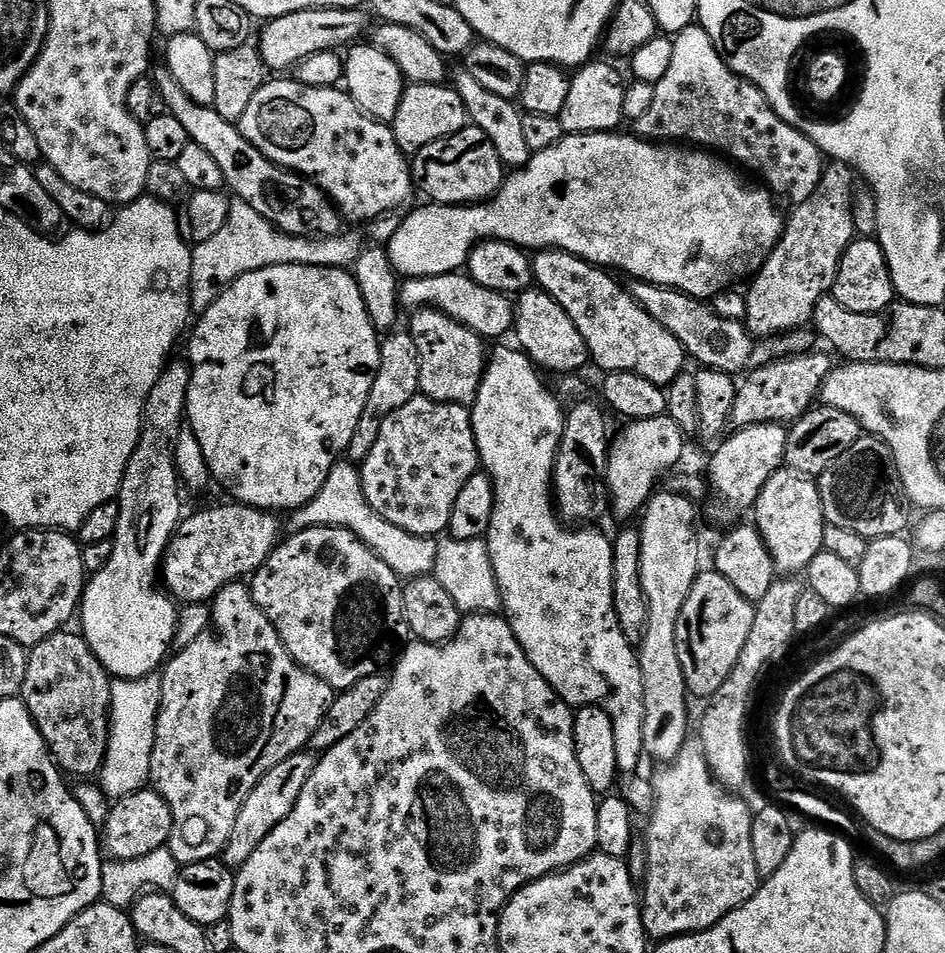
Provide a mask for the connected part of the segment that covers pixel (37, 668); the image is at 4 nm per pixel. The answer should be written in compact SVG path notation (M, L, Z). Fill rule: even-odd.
M61 630L50 634L50 638L28 649L26 682L22 682L20 696L26 710L30 710L34 726L38 726L42 734L49 756L55 760L61 773L69 777L72 775L80 776L76 778L92 778L99 773L104 764L104 751L108 743L108 718L112 703L112 680L81 633L76 630L68 631L72 630Z

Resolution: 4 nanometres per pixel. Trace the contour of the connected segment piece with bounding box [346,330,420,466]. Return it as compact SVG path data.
M393 331L385 335L380 342L380 365L378 374L374 378L374 386L370 386L370 398L366 398L366 410L362 418L358 418L358 430L354 430L354 438L350 438L346 456L351 463L359 466L364 459L374 450L374 442L378 439L381 419L394 410L406 406L420 392L420 359L418 346L414 346L411 331Z

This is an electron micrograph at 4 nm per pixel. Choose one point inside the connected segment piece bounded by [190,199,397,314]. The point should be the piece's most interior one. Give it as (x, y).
(245, 242)

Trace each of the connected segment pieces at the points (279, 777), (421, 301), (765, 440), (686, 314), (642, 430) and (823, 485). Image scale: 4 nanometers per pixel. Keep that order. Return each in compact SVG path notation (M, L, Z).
M311 751L296 752L286 762L274 766L261 778L250 790L242 810L234 818L234 828L230 830L230 838L224 846L222 853L222 863L225 868L238 870L262 846L262 841L266 839L266 834L282 822L294 810L294 802L298 802L298 794L302 794L302 786L306 784L306 778L310 776L316 765L317 757Z
M463 271L437 276L409 276L399 285L399 292L401 309L435 308L454 322L474 330L488 342L506 335L507 332L509 335L516 326L515 303L505 293L486 290L486 286L474 282L474 278Z
M759 424L733 431L715 449L717 452L713 454L712 461L708 464L706 480L710 485L711 495L713 492L720 499L722 515L736 516L747 508L748 511L755 509L762 486L766 486L766 482L770 482L770 478L784 464L787 441L788 428L785 425Z
M636 282L630 288L632 296L657 322L662 322L678 342L682 342L685 353L692 356L705 369L729 374L747 374L753 368L773 364L776 360L787 360L790 356L803 356L813 347L814 336L807 327L783 332L780 336L757 338L741 321L722 318L712 309L711 303L696 300L674 288L663 288L661 284Z
M667 414L658 418L633 420L620 437L611 441L608 450L608 494L610 512L616 516L639 517L647 506L653 493L657 491L656 483L663 472L668 472L684 456L686 434Z
M861 435L860 440L854 442L850 450L846 450L846 454L834 458L832 465L819 476L818 483L824 519L827 523L842 526L842 530L854 530L854 534L862 534L869 540L877 540L879 536L898 536L905 531L903 528L908 524L908 512L904 509L906 497L898 466L894 462L892 451L875 436Z

